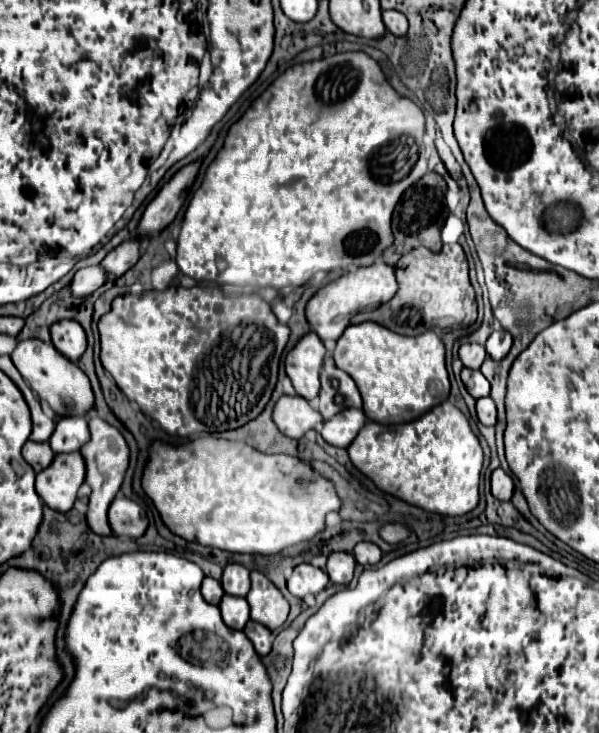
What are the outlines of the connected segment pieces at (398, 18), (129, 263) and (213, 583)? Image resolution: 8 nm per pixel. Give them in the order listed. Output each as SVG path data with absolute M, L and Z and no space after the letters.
M386 10L382 16L386 30L392 32L394 36L406 36L408 34L408 20L404 14L396 12L396 10Z
M126 240L118 248L114 248L104 260L102 260L102 270L106 272L108 278L120 278L128 268L132 268L140 254L140 240Z
M204 578L204 582L202 582L202 596L210 604L220 604L220 600L224 596L222 584L218 580L214 580L214 578Z

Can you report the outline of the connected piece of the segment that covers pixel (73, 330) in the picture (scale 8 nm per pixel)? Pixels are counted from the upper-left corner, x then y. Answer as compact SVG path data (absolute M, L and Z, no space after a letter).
M60 320L58 324L54 324L50 334L56 350L76 364L86 350L84 328L76 320Z

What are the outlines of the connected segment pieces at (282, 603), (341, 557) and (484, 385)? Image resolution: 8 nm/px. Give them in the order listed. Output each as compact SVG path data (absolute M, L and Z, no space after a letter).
M252 570L250 578L252 578L252 588L246 596L250 604L250 618L260 622L268 630L280 628L288 616L286 598L262 572Z
M334 552L330 554L328 558L328 566L326 566L326 572L330 576L330 580L334 584L350 584L352 576L354 576L354 568L356 568L356 560L352 554L346 554L346 552Z
M462 368L462 374L460 374L466 390L478 400L482 396L488 396L490 394L490 382L484 378L484 374L480 370L470 370L470 368Z

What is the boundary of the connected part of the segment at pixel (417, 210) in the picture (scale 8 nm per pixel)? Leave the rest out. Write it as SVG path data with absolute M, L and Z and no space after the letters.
M428 172L426 178L418 180L412 184L396 204L394 216L392 216L392 232L394 232L394 244L384 252L384 262L388 266L394 266L406 252L426 246L432 252L440 252L442 242L440 242L440 230L448 218L448 208L446 208L446 184L444 178L436 172Z

